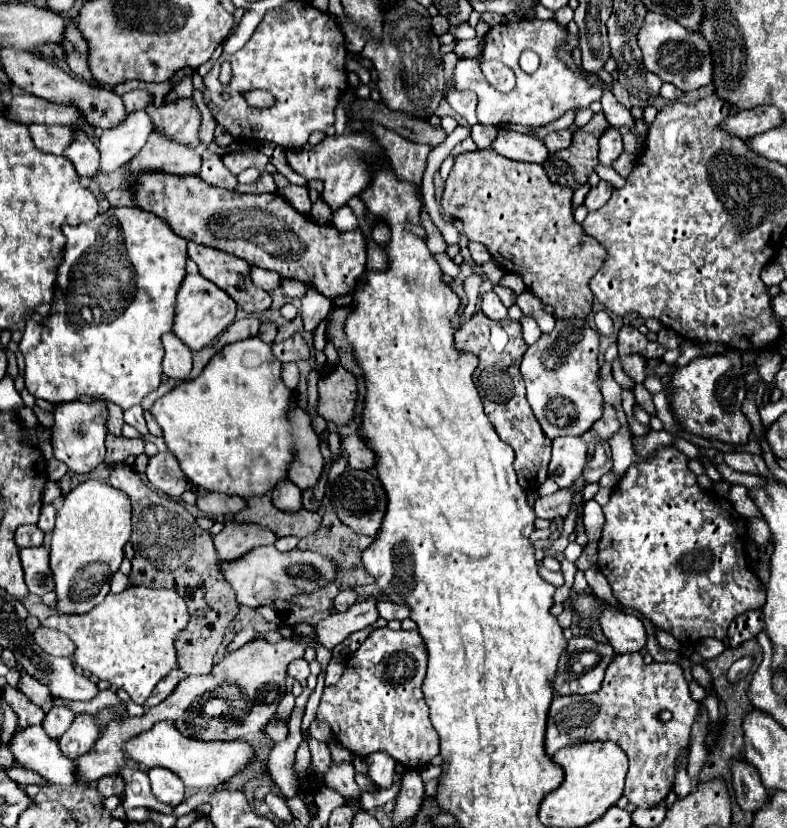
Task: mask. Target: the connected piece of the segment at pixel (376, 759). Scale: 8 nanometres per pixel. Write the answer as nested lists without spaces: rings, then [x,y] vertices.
[[[374,753],[366,757],[368,763],[368,777],[380,789],[388,789],[394,783],[394,767],[396,761],[388,753]]]

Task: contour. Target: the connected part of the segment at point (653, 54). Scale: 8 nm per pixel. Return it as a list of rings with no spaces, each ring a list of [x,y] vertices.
[[[648,13],[638,33],[638,45],[642,49],[646,69],[680,91],[696,91],[712,83],[712,53],[708,41],[704,35],[682,27],[674,19],[660,13]]]

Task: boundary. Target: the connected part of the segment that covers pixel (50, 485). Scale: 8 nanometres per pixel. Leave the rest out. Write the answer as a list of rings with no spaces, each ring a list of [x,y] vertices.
[[[48,481],[46,487],[44,487],[44,495],[42,495],[42,501],[44,503],[54,503],[56,499],[62,497],[62,489],[54,483],[54,481]]]

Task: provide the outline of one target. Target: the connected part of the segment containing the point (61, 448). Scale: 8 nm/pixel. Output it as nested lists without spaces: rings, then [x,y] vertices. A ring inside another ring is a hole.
[[[96,399],[92,405],[88,403],[60,403],[58,409],[54,411],[54,427],[50,429],[52,435],[52,445],[54,445],[54,457],[66,463],[66,467],[72,473],[90,473],[94,471],[102,461],[104,461],[104,437],[106,437],[106,419],[108,419],[108,409],[106,401]]]

